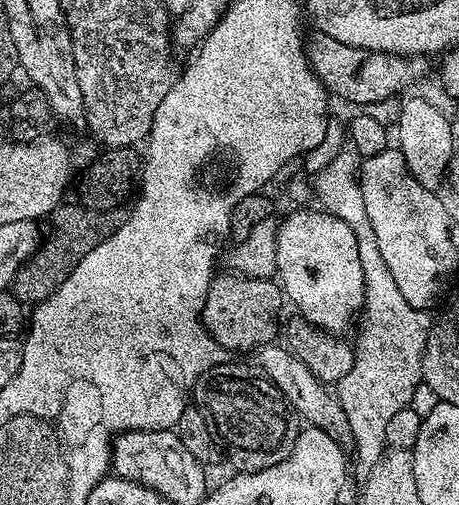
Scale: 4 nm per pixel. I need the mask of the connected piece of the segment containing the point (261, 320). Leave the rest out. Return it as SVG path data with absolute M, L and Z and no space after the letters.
M227 271L226 274L215 276L208 287L208 295L204 299L204 307L202 308L202 326L212 335L212 339L216 339L216 343L220 343L220 347L224 347L231 354L246 353L249 351L257 351L262 345L269 345L275 340L274 337L279 336L280 321L278 325L278 308L284 302L284 294L280 288L279 282L274 279L265 277L246 277L242 273Z

